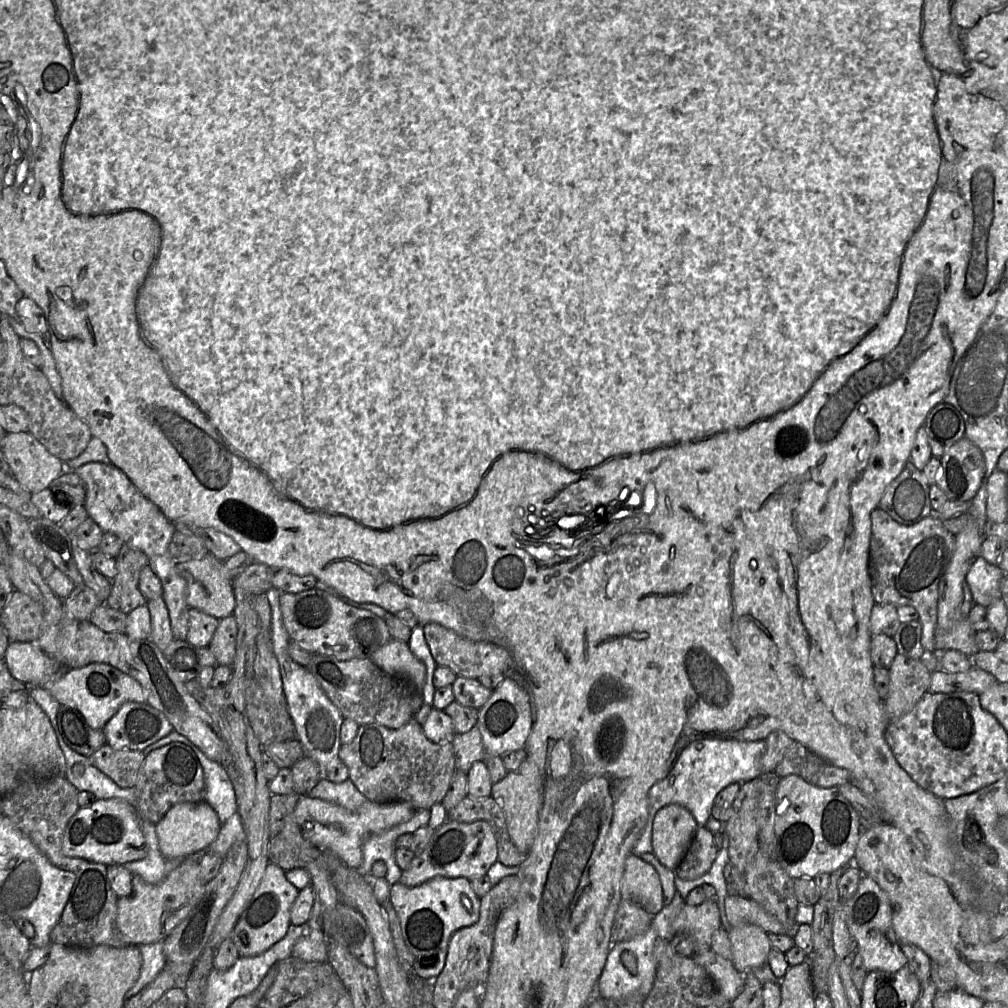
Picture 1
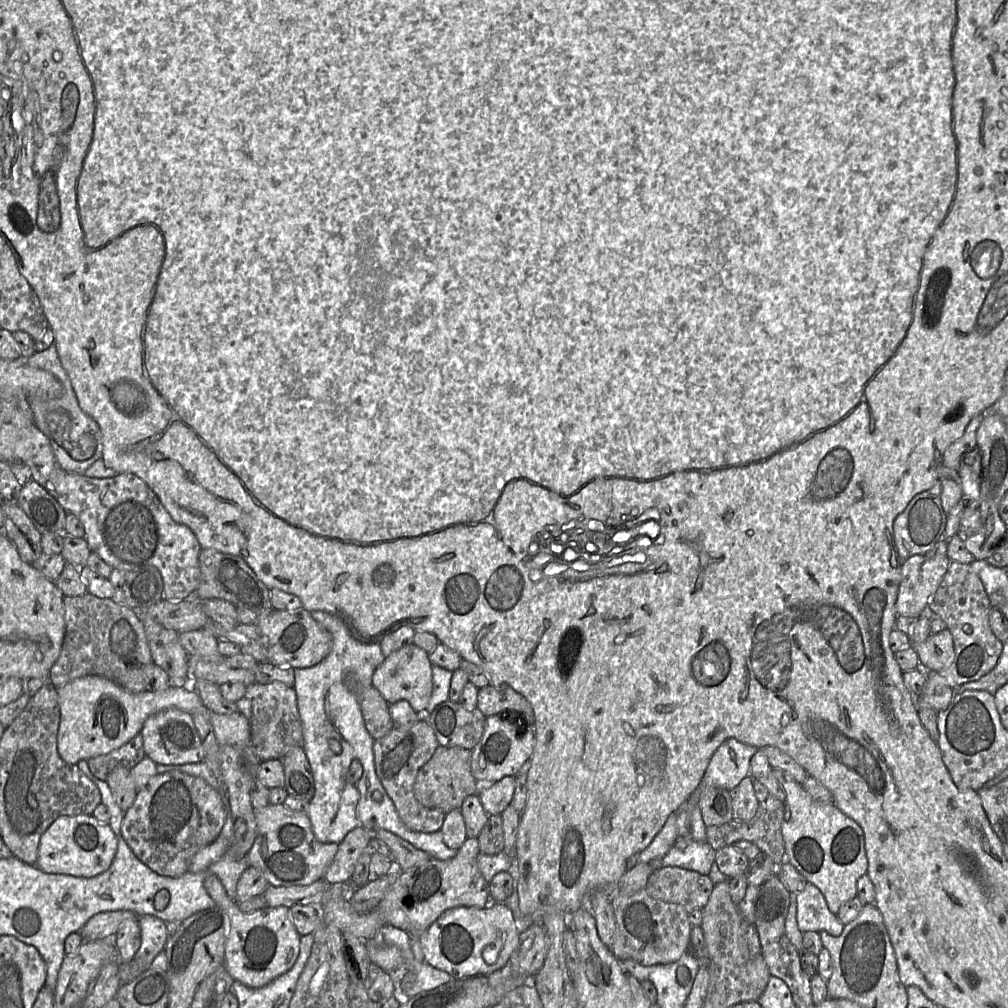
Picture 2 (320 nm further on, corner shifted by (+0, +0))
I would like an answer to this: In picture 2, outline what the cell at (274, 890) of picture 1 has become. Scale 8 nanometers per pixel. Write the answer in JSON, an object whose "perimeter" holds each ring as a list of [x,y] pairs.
{"perimeter":[[[208,875],[204,886],[212,900],[229,915],[225,966],[234,981],[251,988],[260,988],[292,968],[299,955],[301,935],[292,923],[288,907],[267,907],[242,912],[216,876]]]}

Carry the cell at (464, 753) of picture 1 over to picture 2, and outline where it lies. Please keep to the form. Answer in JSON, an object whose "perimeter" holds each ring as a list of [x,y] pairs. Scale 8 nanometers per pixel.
{"perimeter":[[[439,745],[433,756],[419,769],[414,783],[414,795],[417,801],[427,807],[448,812],[460,809],[464,799],[480,790],[479,782],[470,768],[471,750],[461,747]]]}

